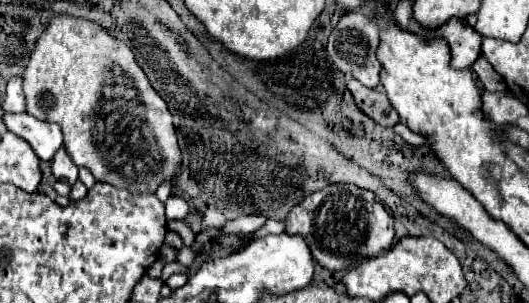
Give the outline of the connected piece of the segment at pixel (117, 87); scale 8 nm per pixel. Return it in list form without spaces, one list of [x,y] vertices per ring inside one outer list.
[[[55,17],[51,21],[51,25],[45,29],[45,33],[41,35],[41,39],[37,41],[33,53],[31,53],[31,59],[25,67],[25,75],[23,75],[23,91],[25,91],[25,97],[27,97],[27,113],[41,119],[41,121],[49,121],[49,123],[57,123],[63,131],[63,147],[67,149],[69,157],[75,161],[77,167],[87,167],[93,177],[97,181],[103,181],[103,183],[109,183],[109,185],[115,185],[117,189],[127,189],[129,193],[155,193],[157,187],[163,183],[163,181],[171,181],[175,177],[175,173],[179,171],[179,161],[181,161],[181,149],[179,149],[179,143],[177,143],[177,133],[175,133],[175,127],[173,127],[173,117],[167,109],[167,103],[161,99],[161,95],[151,87],[147,75],[139,69],[131,49],[127,45],[123,45],[121,41],[113,39],[105,29],[101,29],[97,23],[91,23],[91,21],[75,21],[75,17]]]

